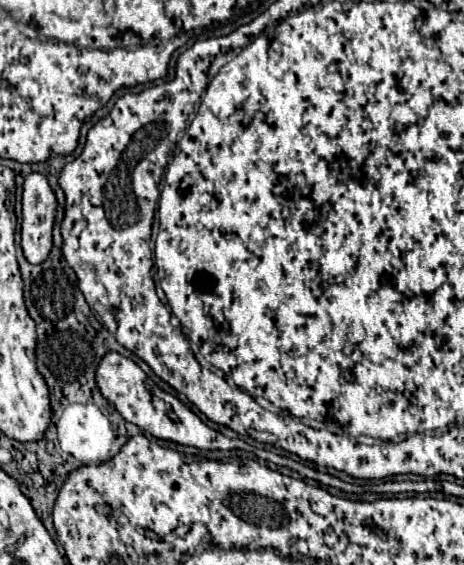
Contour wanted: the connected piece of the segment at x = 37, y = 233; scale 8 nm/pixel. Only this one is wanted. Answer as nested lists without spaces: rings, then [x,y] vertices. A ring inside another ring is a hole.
[[[42,173],[24,181],[22,195],[22,251],[30,263],[42,263],[52,249],[52,227],[56,219],[56,195]]]

